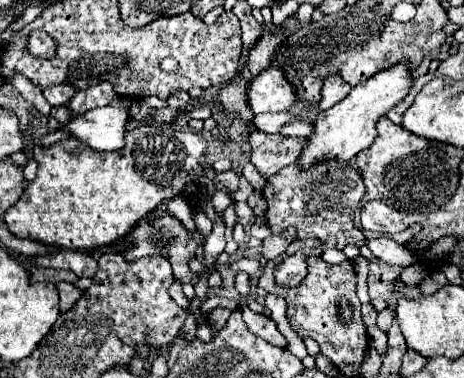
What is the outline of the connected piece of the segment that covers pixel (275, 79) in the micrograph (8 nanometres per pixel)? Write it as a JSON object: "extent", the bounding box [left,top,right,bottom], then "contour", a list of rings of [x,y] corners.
{"extent":[248,66,296,114],"contour":[[[276,66],[256,76],[248,90],[248,106],[254,114],[284,112],[290,110],[296,100],[296,88]]]}

